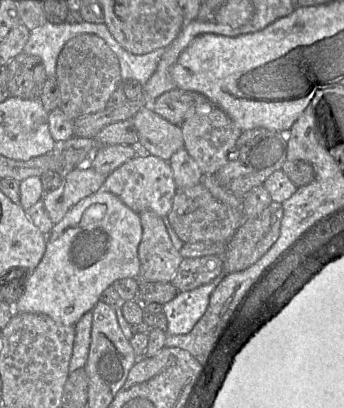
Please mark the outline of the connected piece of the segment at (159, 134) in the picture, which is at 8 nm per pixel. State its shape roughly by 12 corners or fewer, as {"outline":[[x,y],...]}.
{"outline":[[151,107],[131,119],[142,153],[169,161],[184,147],[180,126]]}

